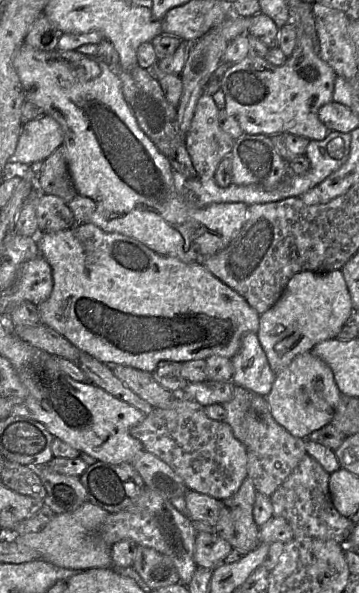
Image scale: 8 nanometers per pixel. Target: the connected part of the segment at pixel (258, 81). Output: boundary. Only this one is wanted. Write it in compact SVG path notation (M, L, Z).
M302 26L296 28L296 46L292 55L281 66L268 63L265 58L247 56L232 64L223 74L220 89L225 95L225 112L237 119L244 134L273 136L290 133L312 140L323 140L330 133L318 117L319 109L333 101L334 84L337 75L333 68L314 51L310 37Z

